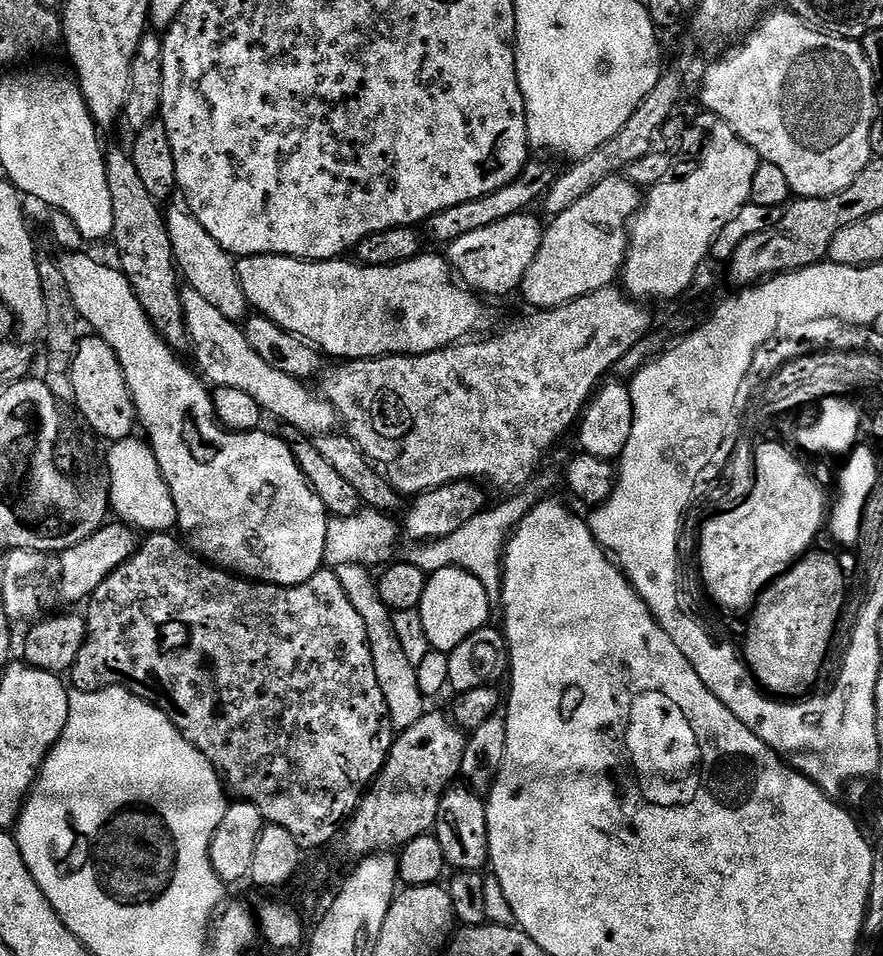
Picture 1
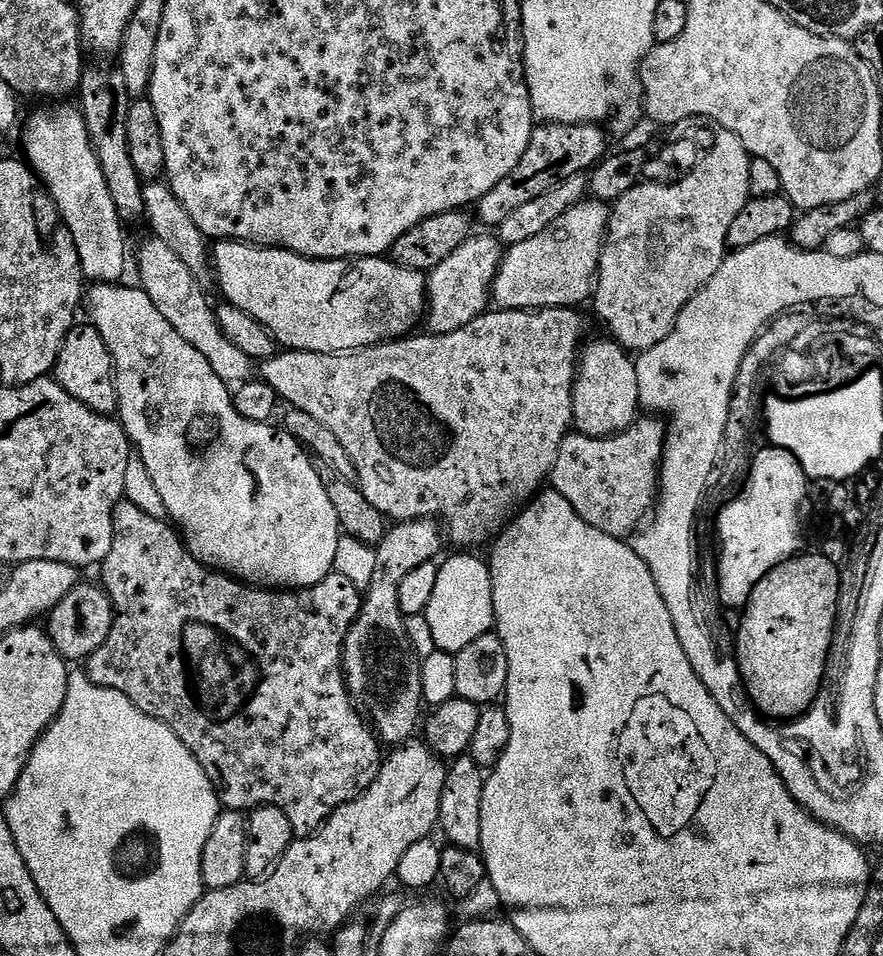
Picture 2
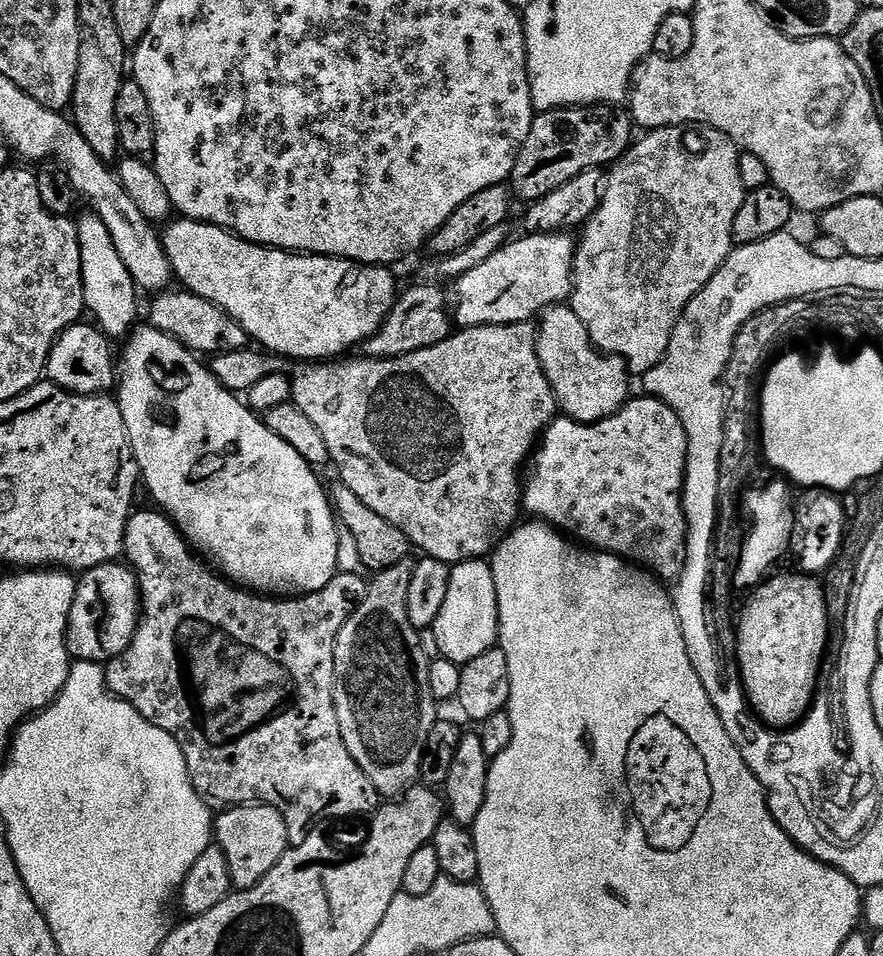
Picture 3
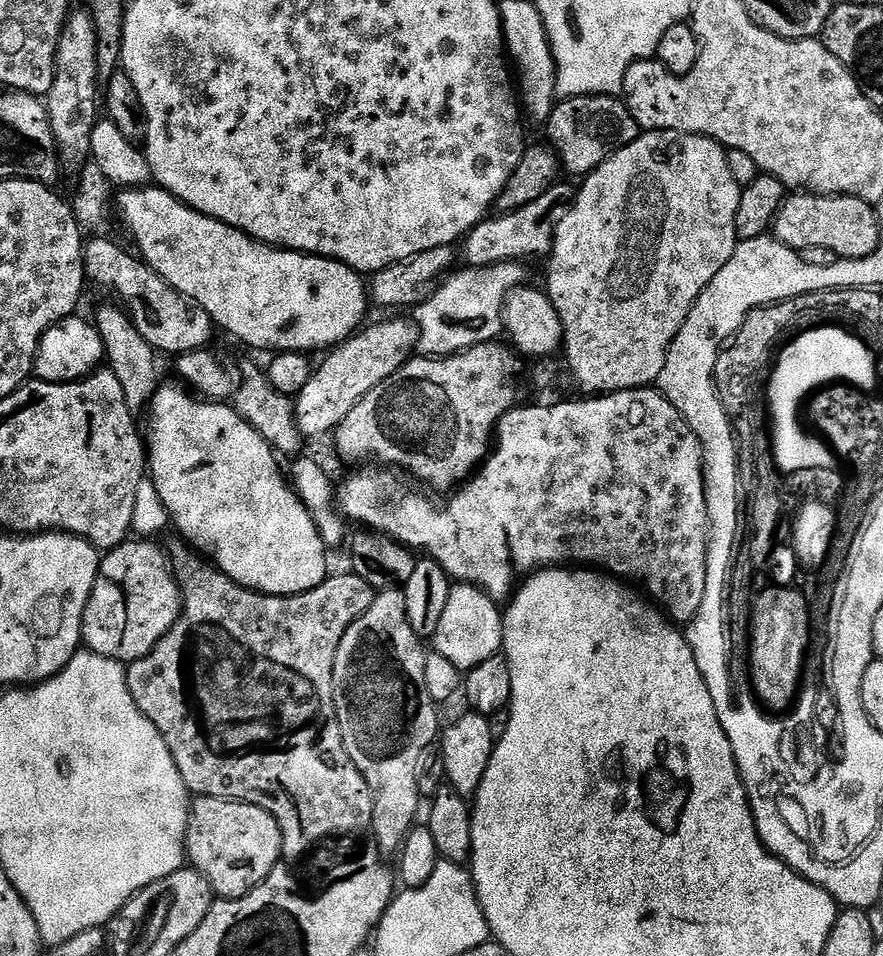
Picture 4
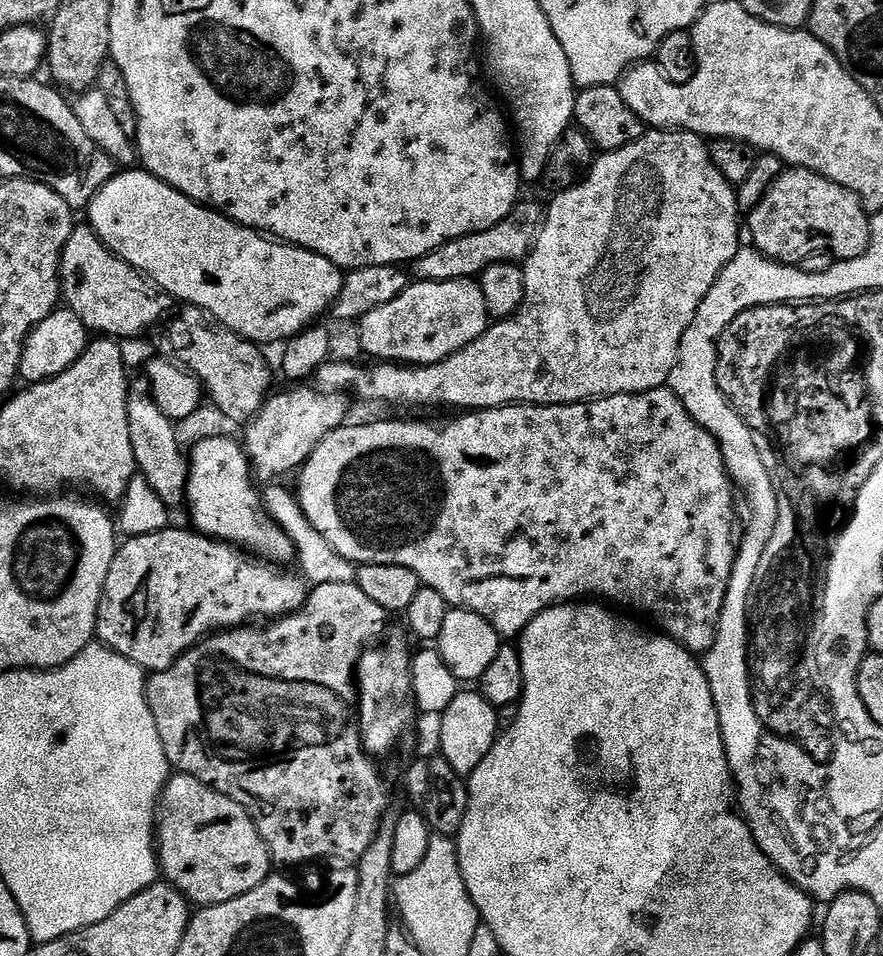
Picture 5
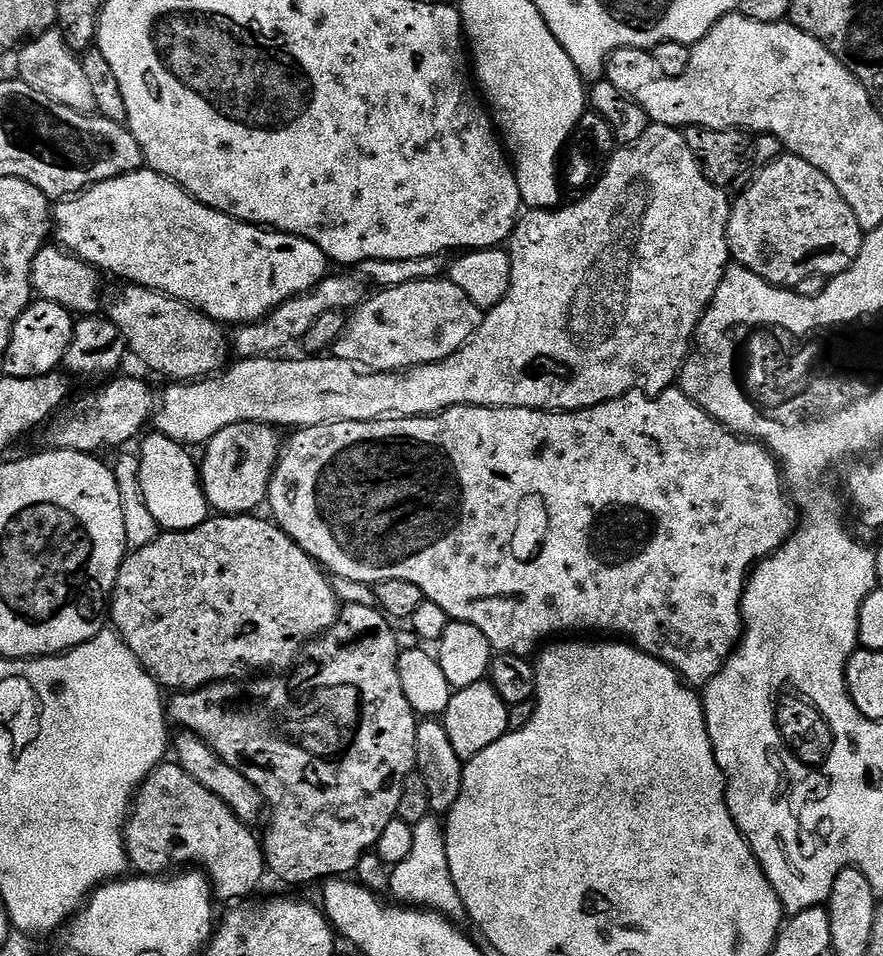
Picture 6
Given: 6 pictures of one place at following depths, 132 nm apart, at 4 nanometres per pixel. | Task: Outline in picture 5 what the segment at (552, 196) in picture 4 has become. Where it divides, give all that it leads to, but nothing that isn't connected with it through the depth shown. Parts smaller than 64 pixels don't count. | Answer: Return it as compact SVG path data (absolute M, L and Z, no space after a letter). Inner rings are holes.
M525 202L516 207L502 222L490 226L490 230L482 230L474 234L466 234L462 238L451 239L450 242L435 248L430 254L413 261L411 268L419 281L452 281L479 277L490 266L495 264L516 264L523 261L531 252L534 243L534 224L532 228L532 208Z

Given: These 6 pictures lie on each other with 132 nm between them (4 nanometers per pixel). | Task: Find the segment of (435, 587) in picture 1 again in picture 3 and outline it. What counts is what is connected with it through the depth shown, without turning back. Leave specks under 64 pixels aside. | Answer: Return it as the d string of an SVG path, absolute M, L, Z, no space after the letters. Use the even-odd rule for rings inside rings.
M478 559L451 565L446 596L442 601L442 608L438 610L438 618L430 626L430 632L436 639L437 650L440 651L437 653L457 666L463 666L478 654L497 647L500 615L491 563Z

